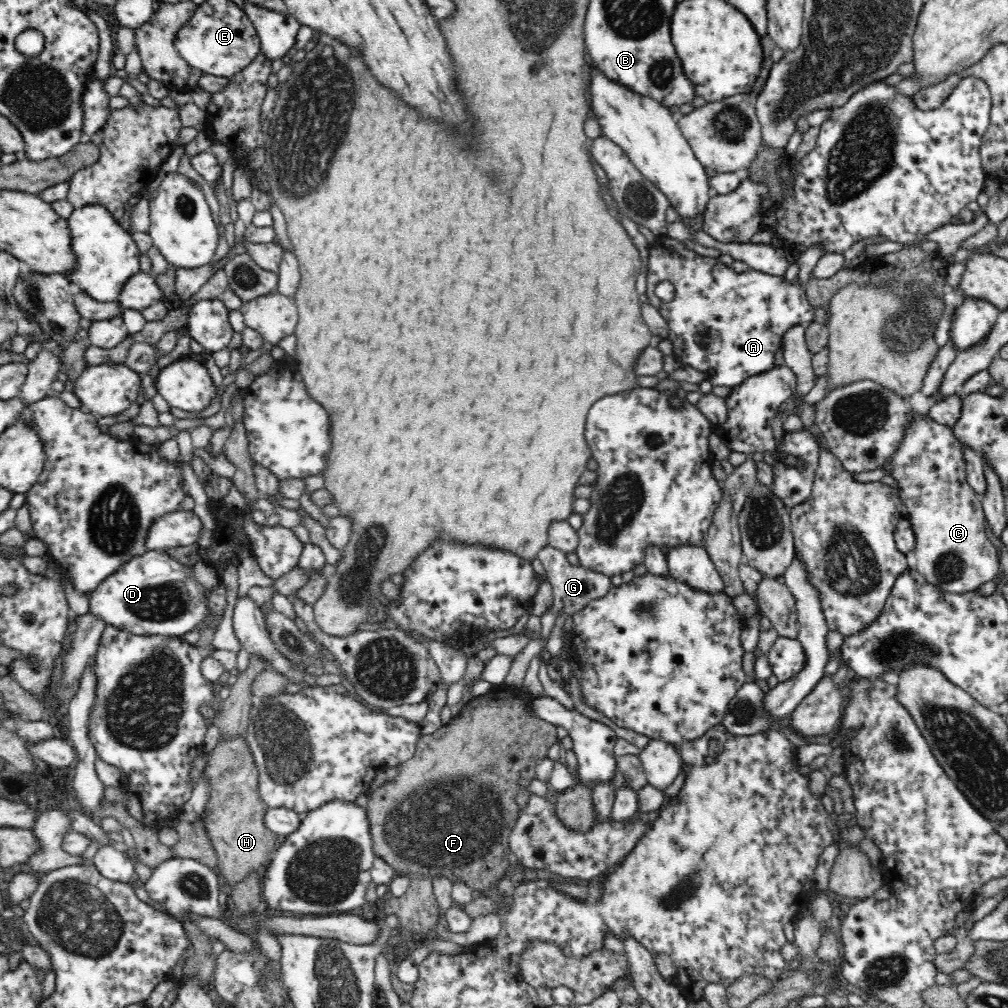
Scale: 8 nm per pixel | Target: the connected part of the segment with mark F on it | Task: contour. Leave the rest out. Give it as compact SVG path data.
M500 684L501 689L495 686L485 696L474 698L464 705L459 715L455 716L447 725L430 735L421 735L416 745L414 756L401 764L398 769L398 776L390 782L383 784L380 788L371 790L368 793L368 806L366 809L366 819L370 829L370 838L372 839L372 850L375 857L382 857L384 862L388 863L397 874L406 876L424 878L434 878L436 876L446 876L451 882L461 880L466 882L472 891L483 891L489 887L494 887L497 881L511 867L508 861L507 839L510 832L510 824L514 824L515 819L520 814L520 808L514 802L514 796L518 790L528 790L528 785L536 777L535 766L540 759L547 758L548 749L556 743L560 743L560 738L556 732L556 725L550 724L541 718L538 718L528 710L527 699L521 691L509 688L505 684Z

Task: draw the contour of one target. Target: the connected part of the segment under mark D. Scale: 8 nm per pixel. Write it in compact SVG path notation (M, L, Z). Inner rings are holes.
M150 551L137 555L124 563L114 574L104 579L89 596L89 612L102 619L108 626L137 635L168 635L181 637L196 629L196 624L208 614L208 599L204 586L196 581L192 568L170 558L163 551Z

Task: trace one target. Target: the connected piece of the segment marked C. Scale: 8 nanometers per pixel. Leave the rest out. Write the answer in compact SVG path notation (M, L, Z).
M914 410L902 436L895 454L885 459L882 469L896 481L896 495L904 503L907 518L916 535L915 548L910 555L912 565L930 584L943 591L962 594L977 590L998 576L1000 558L996 546L986 535L987 523L982 499L968 485L964 446L955 438L950 426L938 424L929 414L920 414Z

